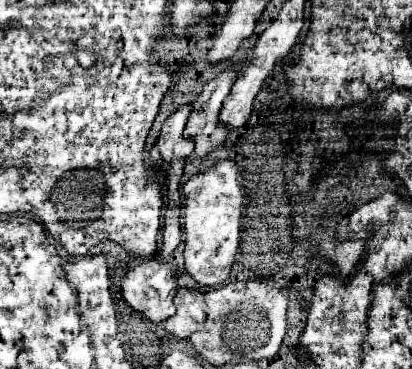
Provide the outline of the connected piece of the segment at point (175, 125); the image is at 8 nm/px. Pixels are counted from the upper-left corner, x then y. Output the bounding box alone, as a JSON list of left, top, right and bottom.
[156,105,192,163]

